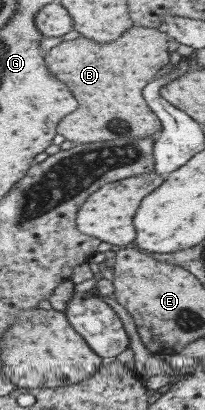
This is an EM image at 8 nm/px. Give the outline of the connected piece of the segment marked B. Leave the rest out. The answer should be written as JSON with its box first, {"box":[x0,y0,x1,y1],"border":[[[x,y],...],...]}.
{"box":[44,25,170,144],"border":[[[133,25],[128,27],[118,39],[110,43],[104,43],[104,45],[102,43],[98,45],[98,43],[92,43],[92,41],[86,41],[86,39],[78,37],[78,39],[72,39],[72,41],[62,41],[46,51],[44,53],[44,65],[48,67],[48,71],[58,81],[62,81],[68,87],[68,91],[72,91],[74,99],[78,101],[76,111],[68,113],[58,123],[56,133],[75,144],[96,143],[118,139],[119,137],[123,137],[123,139],[130,137],[140,139],[150,137],[154,139],[161,130],[161,123],[154,112],[146,107],[140,91],[152,79],[152,75],[168,63],[170,55],[166,48],[166,40],[166,33],[161,29]]]}

